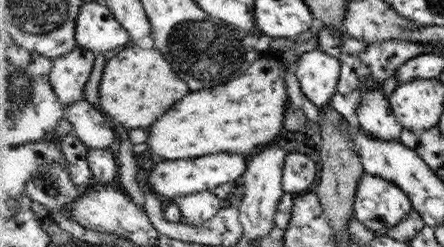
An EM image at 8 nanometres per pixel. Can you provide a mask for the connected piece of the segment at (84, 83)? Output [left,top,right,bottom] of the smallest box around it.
[53,46,97,107]

